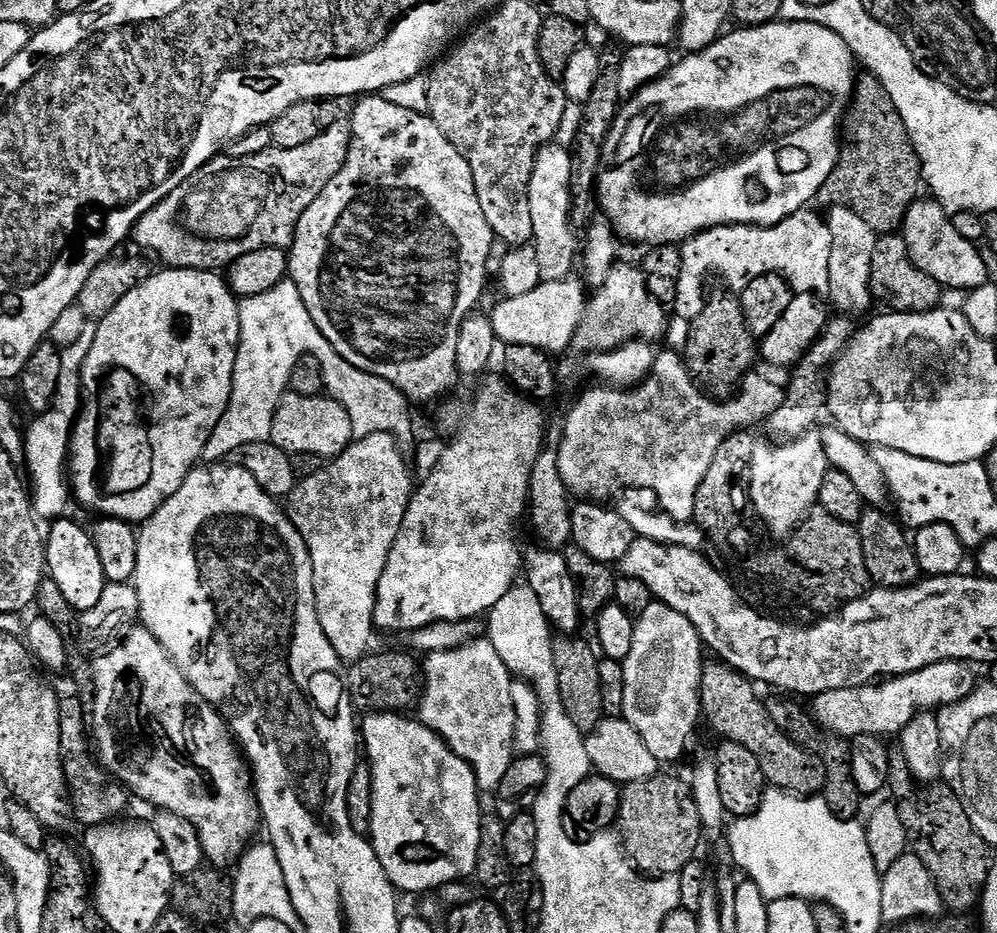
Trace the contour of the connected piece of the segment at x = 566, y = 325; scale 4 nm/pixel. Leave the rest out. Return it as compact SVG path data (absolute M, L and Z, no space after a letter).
M643 271L638 276L632 276L632 272L624 272L624 276L612 276L612 284L608 284L608 288L605 288L605 286L601 286L601 288L595 289L591 293L592 295L592 301L588 304L588 296L589 293L586 291L586 285L585 281L583 279L578 278L578 280L574 280L575 278L567 278L560 281L546 281L541 282L537 288L534 290L530 290L530 294L522 294L521 296L510 296L504 299L501 299L501 304L497 306L496 309L493 310L493 312L490 312L490 319L492 322L492 325L494 326L494 334L496 335L497 341L501 345L506 344L505 346L517 346L520 345L522 347L530 347L532 349L539 349L544 354L549 354L549 352L564 352L567 350L568 347L571 346L572 343L576 340L576 335L580 332L580 327L584 324L584 315L588 312L588 332L590 335L593 336L596 340L605 340L605 345L608 346L619 346L621 344L626 344L630 340L647 340L649 342L656 342L656 339L659 338L660 335L663 334L664 331L668 328L668 316L666 313L664 313L665 305L661 303L661 301L657 300L656 297L652 297L651 300L648 300L648 297L650 297L652 294L650 290L648 289L647 292L644 292L646 288L640 288L640 277L643 276Z

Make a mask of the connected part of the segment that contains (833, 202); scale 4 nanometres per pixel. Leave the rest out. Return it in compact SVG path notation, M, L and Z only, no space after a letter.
M876 78L868 80L870 81L861 79L852 92L852 102L842 121L840 157L844 162L838 162L830 178L820 187L817 199L823 201L828 208L846 206L864 218L876 231L890 232L899 227L899 219L907 213L909 206L915 203L919 195L922 186L921 161L914 150L912 139L908 137L906 126L898 110L890 102L885 88Z

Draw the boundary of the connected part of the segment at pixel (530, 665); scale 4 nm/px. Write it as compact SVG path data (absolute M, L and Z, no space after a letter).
M527 584L513 585L506 597L492 608L487 620L487 639L505 662L508 672L511 672L513 677L532 684L539 699L544 697L550 686L550 680L557 680L557 670L552 646L554 639L552 627L545 617L545 611L542 610L538 594Z

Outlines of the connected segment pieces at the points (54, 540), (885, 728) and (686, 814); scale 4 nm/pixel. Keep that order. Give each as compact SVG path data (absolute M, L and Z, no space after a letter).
M69 518L57 519L46 532L45 565L50 580L56 583L60 596L76 611L81 614L94 609L105 586L102 561L98 558L98 550L92 541L91 531L87 527L75 524Z
M943 660L917 672L894 676L883 682L863 684L860 688L826 690L811 701L810 711L816 717L816 723L833 736L895 737L919 714L957 704L962 698L968 697L978 684L971 668L965 661Z
M657 774L642 782L623 785L620 809L614 825L625 856L645 877L679 874L687 863L697 859L696 847L702 840L698 808L692 789L676 776Z

